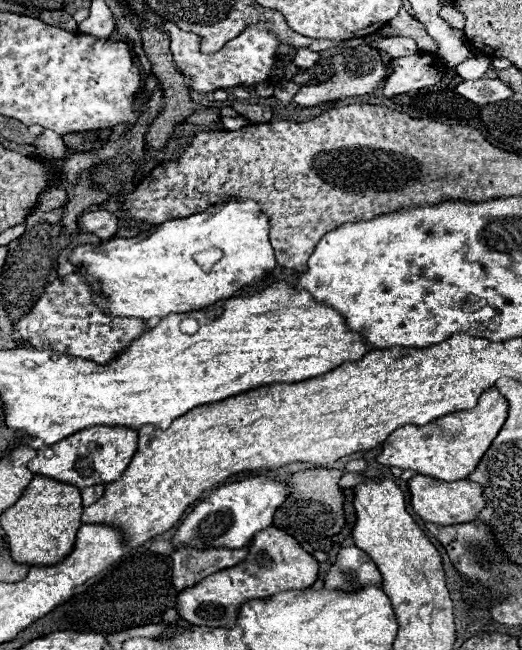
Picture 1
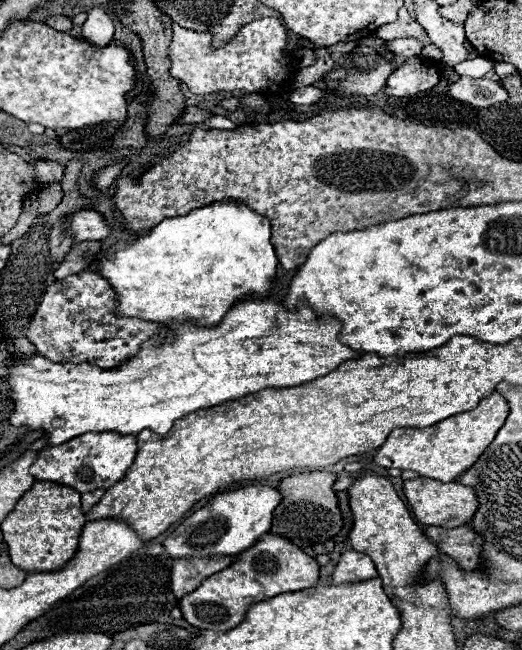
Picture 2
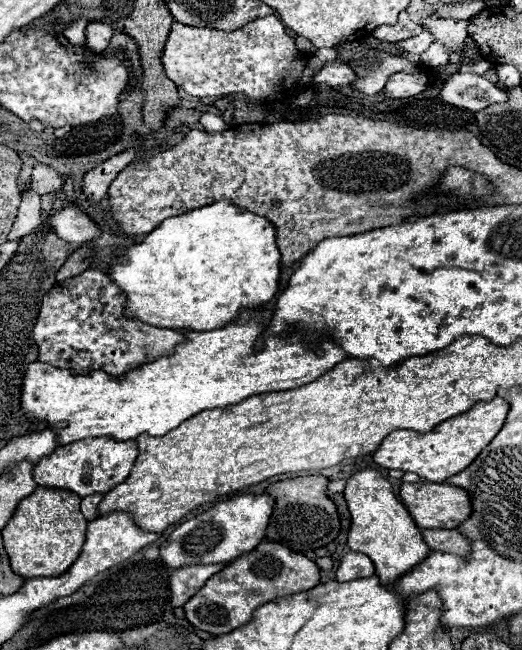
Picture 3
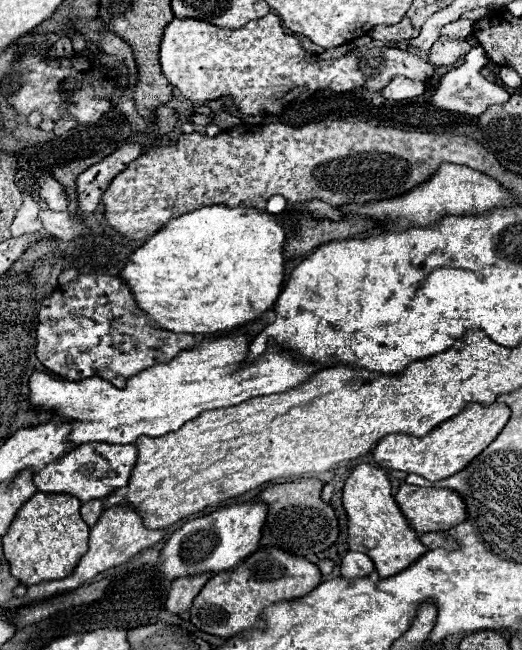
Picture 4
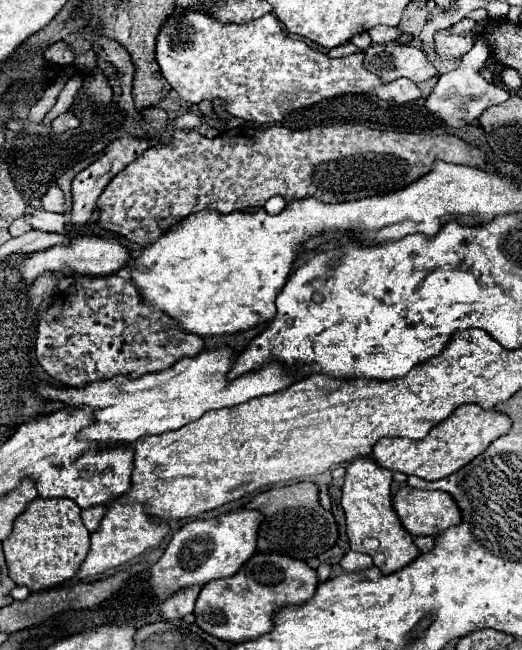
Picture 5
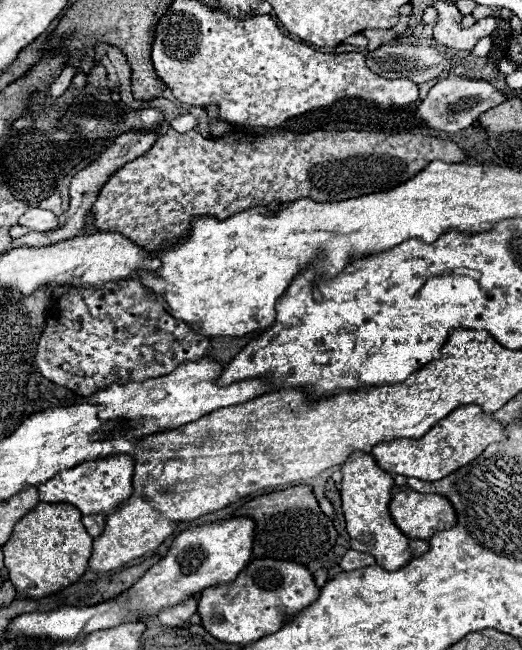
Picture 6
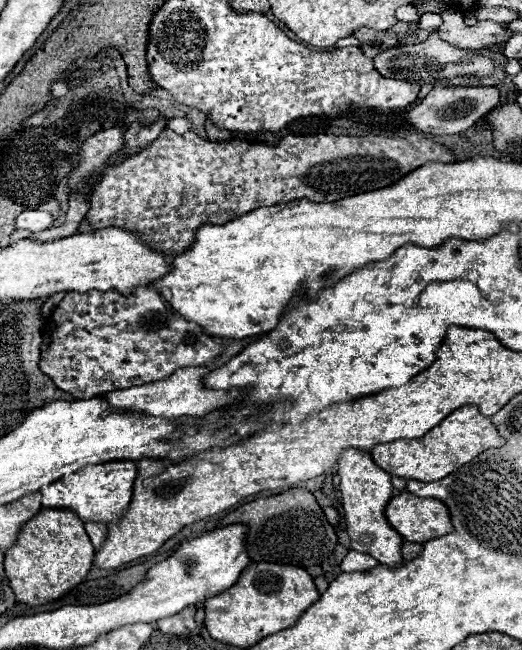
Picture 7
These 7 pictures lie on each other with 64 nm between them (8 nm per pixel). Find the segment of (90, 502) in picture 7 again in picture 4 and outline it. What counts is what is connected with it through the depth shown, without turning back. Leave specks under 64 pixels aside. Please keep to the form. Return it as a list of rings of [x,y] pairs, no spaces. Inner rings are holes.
[[[90,442],[90,446],[78,446],[70,454],[58,458],[58,462],[50,462],[46,470],[34,474],[34,484],[38,492],[70,494],[86,504],[90,500],[104,500],[114,490],[124,488],[134,464],[136,446],[106,446],[106,442]]]

